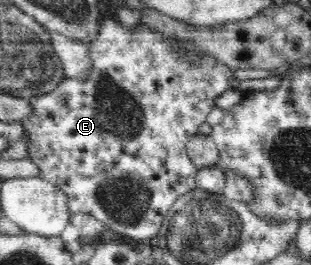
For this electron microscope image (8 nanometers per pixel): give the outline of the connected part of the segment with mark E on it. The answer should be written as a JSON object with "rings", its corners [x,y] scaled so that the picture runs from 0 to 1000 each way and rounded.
{"rings":[[[370,64],[331,72],[312,136],[286,158],[283,204],[286,226],[296,234],[296,257],[289,257],[283,287],[257,287],[257,294],[209,291],[170,347],[141,351],[90,377],[103,430],[68,460],[71,487],[90,509],[84,543],[93,574],[90,596],[129,634],[129,672],[141,675],[145,687],[174,694],[212,728],[228,808],[296,811],[299,823],[322,830],[322,842],[334,845],[341,860],[367,868],[367,883],[379,875],[392,891],[431,898],[457,925],[476,909],[476,898],[511,887],[514,853],[527,845],[527,823],[566,751],[630,709],[627,672],[640,642],[624,630],[601,589],[601,536],[611,536],[611,525],[637,506],[637,483],[656,460],[666,460],[672,423],[691,404],[688,370],[711,362],[740,332],[759,332],[762,302],[749,283],[752,272],[701,223],[662,211],[640,238],[617,238],[617,230],[598,223],[598,208],[585,192],[582,155],[495,117],[495,109],[482,109],[453,83],[421,113],[405,98],[392,98],[379,68]]]}

